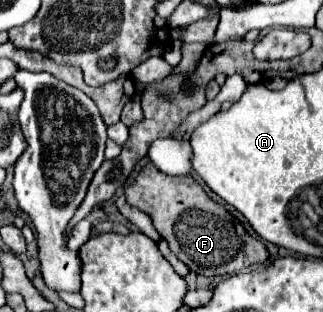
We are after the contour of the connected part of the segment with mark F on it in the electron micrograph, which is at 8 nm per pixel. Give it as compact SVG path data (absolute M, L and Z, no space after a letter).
M149 162L125 190L125 196L133 208L151 216L153 226L169 242L171 252L197 274L229 276L269 258L263 240L253 238L241 220L231 216L225 206L211 200L193 176L169 176Z

